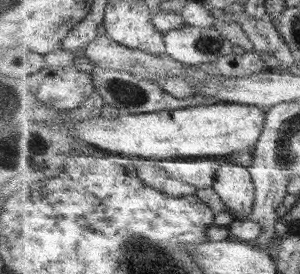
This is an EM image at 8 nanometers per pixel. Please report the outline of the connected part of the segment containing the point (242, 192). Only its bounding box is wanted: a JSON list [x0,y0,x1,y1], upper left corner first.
[210,164,256,219]

